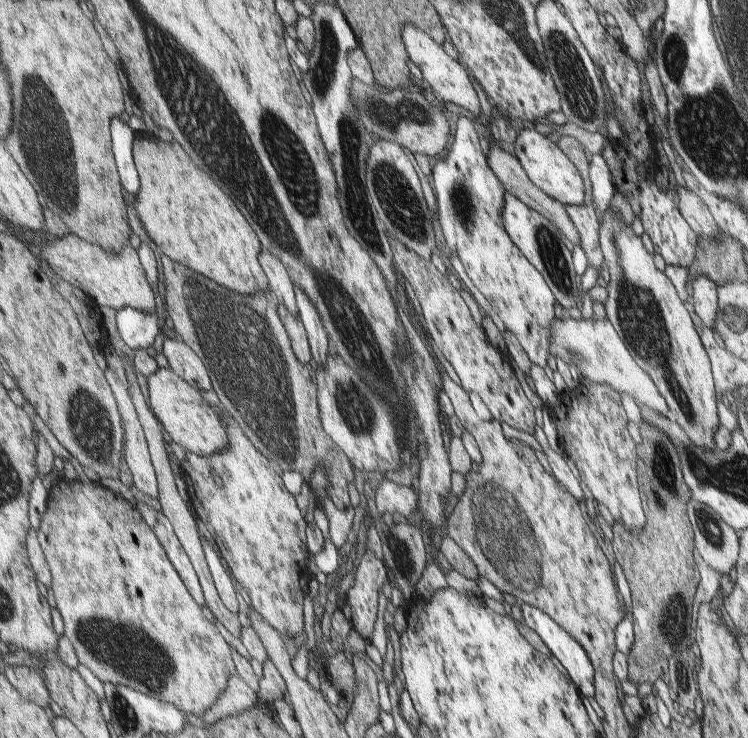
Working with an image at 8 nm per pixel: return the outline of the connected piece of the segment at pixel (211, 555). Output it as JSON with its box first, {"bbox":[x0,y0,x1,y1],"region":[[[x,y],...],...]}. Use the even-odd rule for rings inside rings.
{"bbox":[200,536,242,612],"region":[[[200,536],[206,562],[208,563],[214,584],[223,600],[224,606],[231,612],[239,612],[239,602],[237,602],[237,592],[242,592],[233,580],[229,570],[222,564],[222,559],[217,556],[217,552],[213,550],[213,546],[207,542],[205,536]]]}

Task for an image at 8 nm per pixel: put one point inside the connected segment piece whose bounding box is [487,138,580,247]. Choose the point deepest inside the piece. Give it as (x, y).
(504, 165)

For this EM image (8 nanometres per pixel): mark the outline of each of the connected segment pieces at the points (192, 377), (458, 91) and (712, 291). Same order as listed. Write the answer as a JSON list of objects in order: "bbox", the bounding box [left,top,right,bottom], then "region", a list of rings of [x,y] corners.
[{"bbox":[163,333,213,391],"region":[[[169,333],[164,340],[163,354],[169,363],[169,368],[195,389],[208,391],[213,388],[210,371],[189,344]]]},{"bbox":[402,25,480,116],"region":[[[408,25],[402,33],[403,45],[406,46],[407,53],[410,54],[410,60],[419,69],[422,80],[429,84],[430,91],[441,103],[450,102],[471,113],[472,116],[478,116],[480,113],[479,100],[469,82],[465,70],[455,60],[442,50],[442,46],[436,44],[427,34],[420,29]]]},{"bbox":[689,275,717,329],"region":[[[698,275],[689,284],[689,304],[693,311],[709,329],[713,329],[715,314],[717,314],[716,286],[709,278]]]}]

